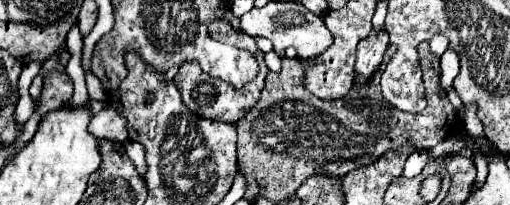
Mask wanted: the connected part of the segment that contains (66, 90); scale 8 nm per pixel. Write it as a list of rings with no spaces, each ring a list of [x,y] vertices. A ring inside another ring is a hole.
[[[51,71],[49,77],[45,79],[43,85],[43,97],[37,105],[37,113],[45,115],[49,111],[53,111],[57,105],[63,105],[71,99],[73,95],[73,81],[71,77],[63,71],[63,73],[55,73]]]

